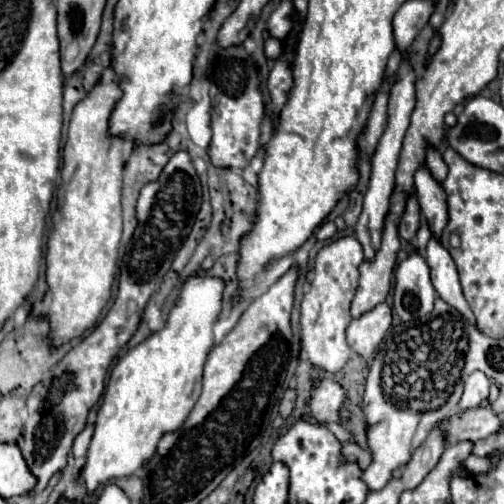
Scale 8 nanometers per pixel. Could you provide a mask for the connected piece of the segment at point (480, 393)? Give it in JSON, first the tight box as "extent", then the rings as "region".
{"extent":[460,370,490,410],"region":[[[476,370],[468,376],[466,384],[464,384],[464,394],[460,400],[460,408],[468,410],[468,408],[476,408],[484,398],[488,398],[488,388],[490,388],[490,380],[484,372]]]}

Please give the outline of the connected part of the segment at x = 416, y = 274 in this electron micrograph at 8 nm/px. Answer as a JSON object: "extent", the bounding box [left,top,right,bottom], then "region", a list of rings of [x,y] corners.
{"extent":[394,254,436,320],"region":[[[410,254],[396,268],[394,312],[400,320],[416,320],[426,316],[436,300],[436,290],[430,282],[430,268],[422,254]]]}

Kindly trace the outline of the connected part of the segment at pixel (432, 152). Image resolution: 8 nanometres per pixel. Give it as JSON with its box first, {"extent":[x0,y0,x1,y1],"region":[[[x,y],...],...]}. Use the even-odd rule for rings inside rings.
{"extent":[426,148,448,182],"region":[[[428,148],[428,154],[426,154],[426,166],[430,170],[430,174],[434,176],[436,182],[442,182],[446,178],[446,172],[448,172],[448,166],[444,164],[440,152],[436,148]]]}

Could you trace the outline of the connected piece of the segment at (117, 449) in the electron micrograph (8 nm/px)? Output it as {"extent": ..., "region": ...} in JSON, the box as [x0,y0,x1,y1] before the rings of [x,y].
{"extent":[82,278,224,492],"region":[[[188,278],[178,302],[170,310],[164,330],[154,332],[148,340],[118,358],[102,394],[86,466],[82,470],[88,492],[94,492],[108,480],[126,478],[144,468],[156,454],[158,440],[166,432],[176,432],[184,426],[200,396],[202,368],[214,346],[212,324],[222,308],[222,286],[224,282],[220,278]]]}

